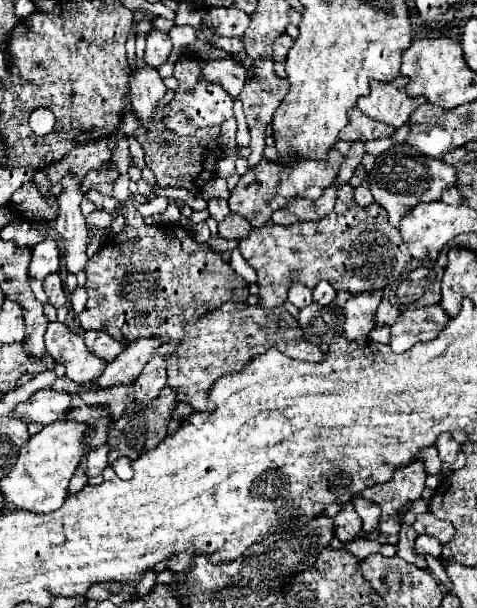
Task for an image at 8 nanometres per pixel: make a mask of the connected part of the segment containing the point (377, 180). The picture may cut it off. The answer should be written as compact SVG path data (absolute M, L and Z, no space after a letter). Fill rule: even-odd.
M396 145L376 157L374 169L368 173L370 177L370 189L378 205L382 205L388 211L390 223L398 227L400 219L418 203L430 203L440 201L442 191L456 185L456 167L430 159L428 155L422 155L414 151L410 145Z

